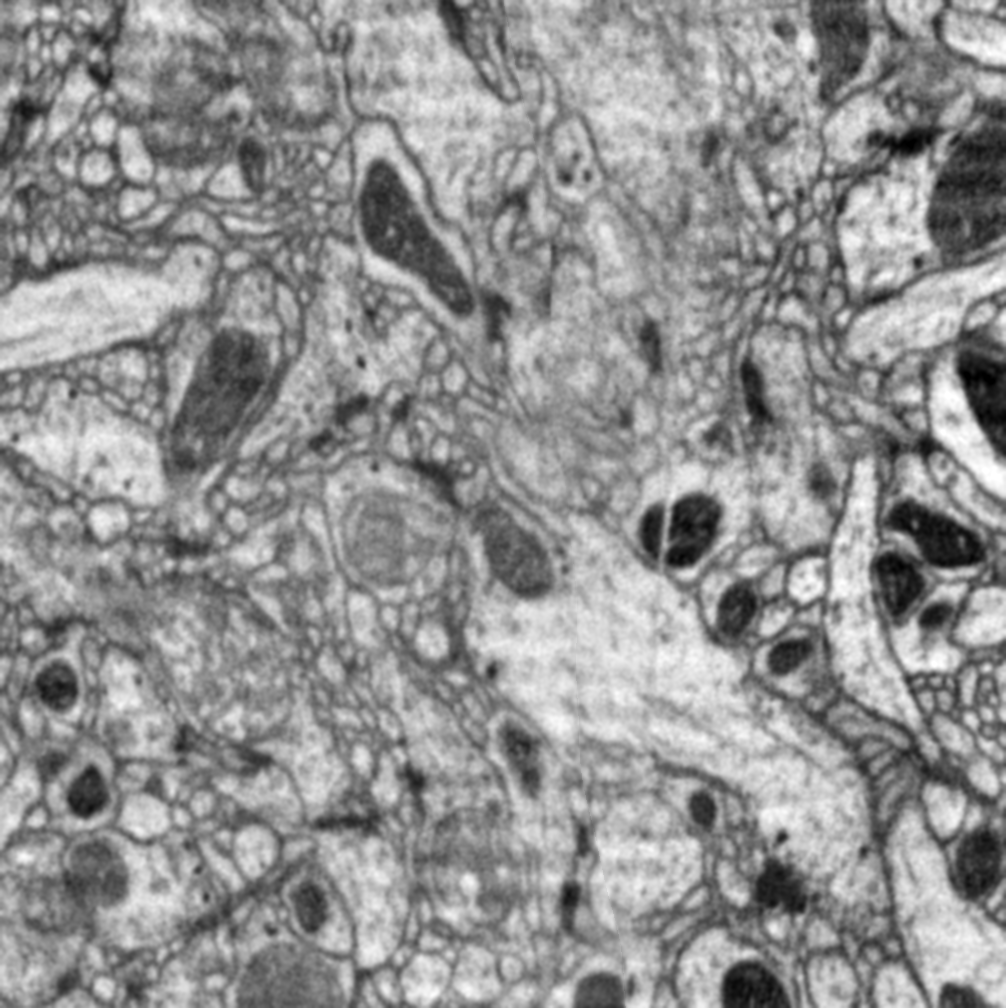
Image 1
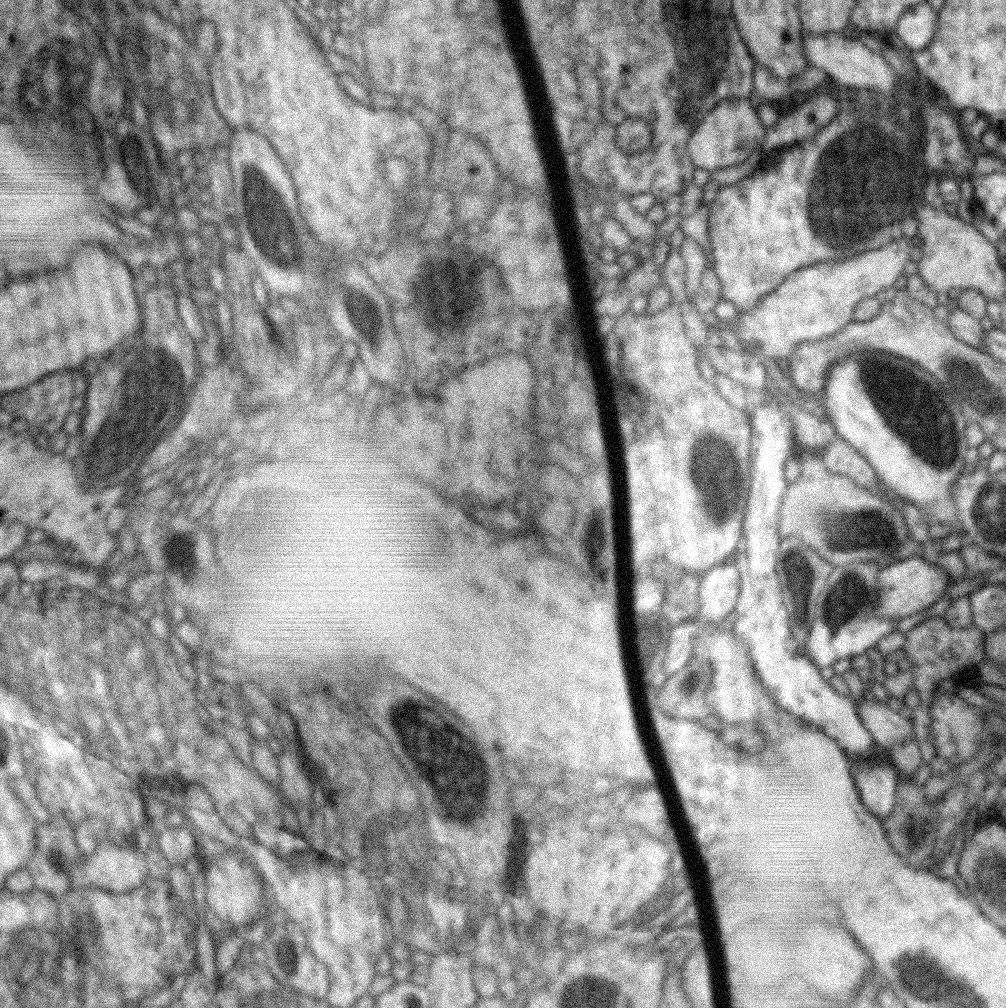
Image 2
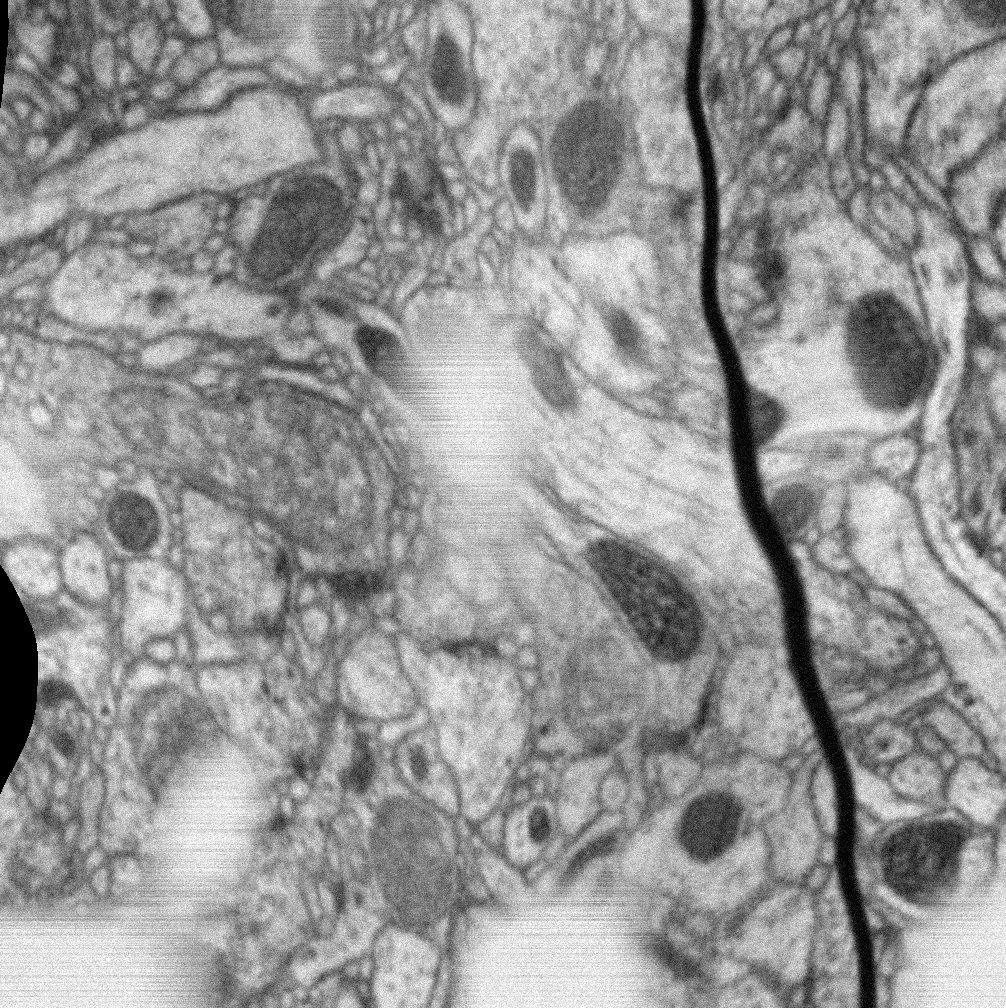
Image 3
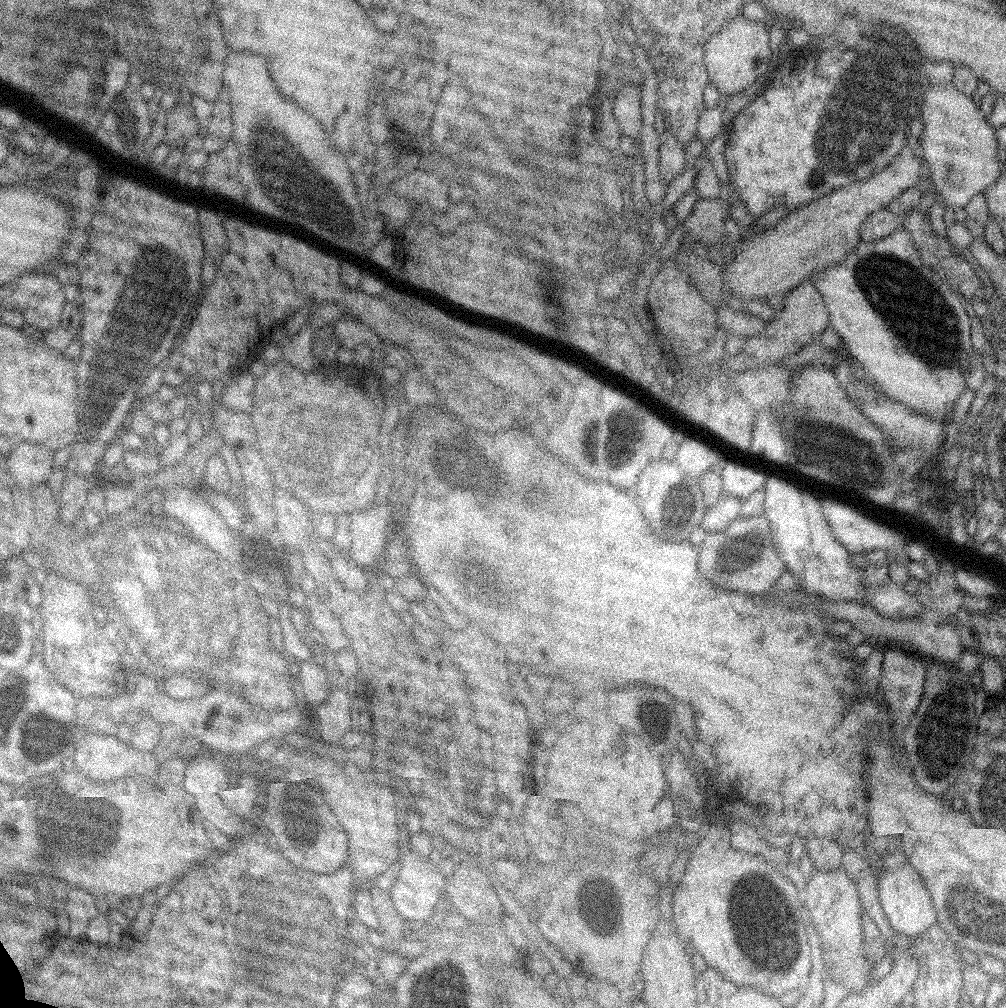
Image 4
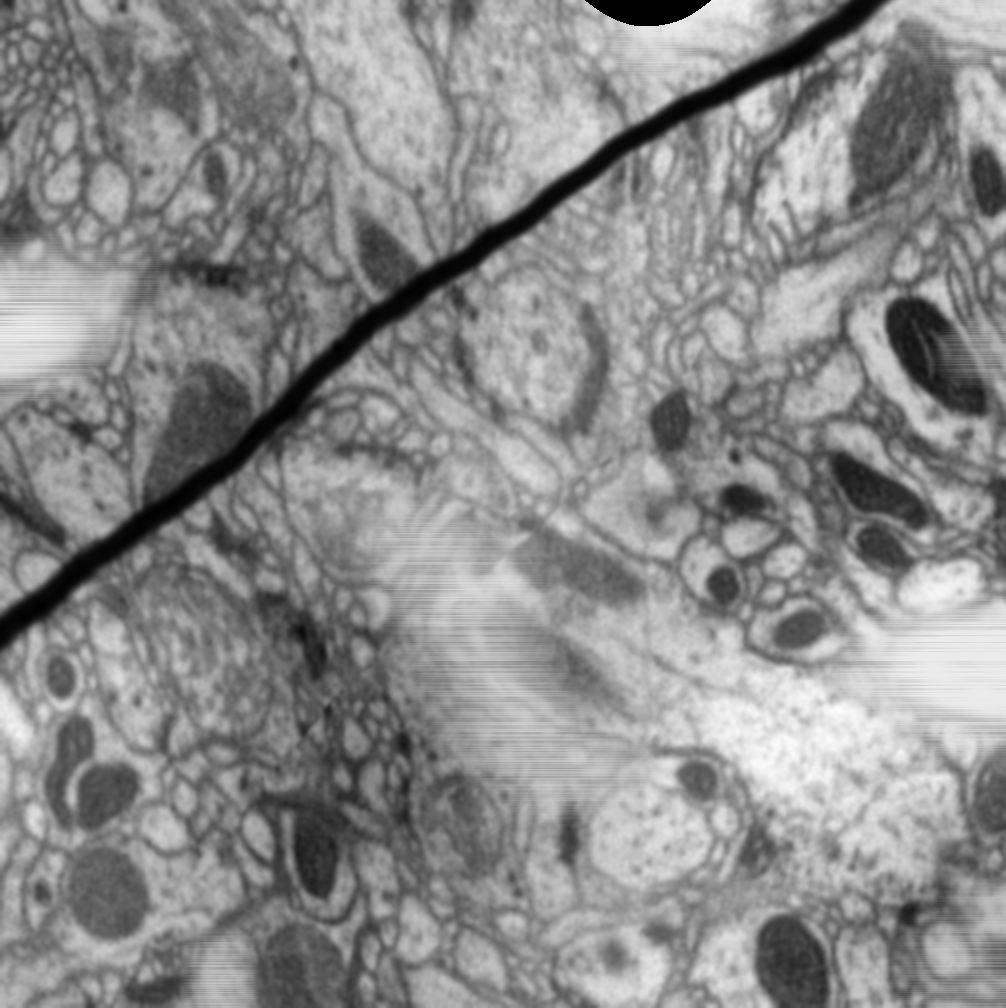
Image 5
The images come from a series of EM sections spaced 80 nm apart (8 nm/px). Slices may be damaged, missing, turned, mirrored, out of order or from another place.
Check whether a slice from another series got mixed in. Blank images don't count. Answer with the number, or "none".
none

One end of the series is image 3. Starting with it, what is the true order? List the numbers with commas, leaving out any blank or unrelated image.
3, 2, 1, 4, 5

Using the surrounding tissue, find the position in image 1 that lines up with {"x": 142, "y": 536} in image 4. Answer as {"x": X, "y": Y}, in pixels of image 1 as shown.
{"x": 207, "y": 610}

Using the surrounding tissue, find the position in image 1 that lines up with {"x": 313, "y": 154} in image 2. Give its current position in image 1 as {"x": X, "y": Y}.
{"x": 445, "y": 144}

